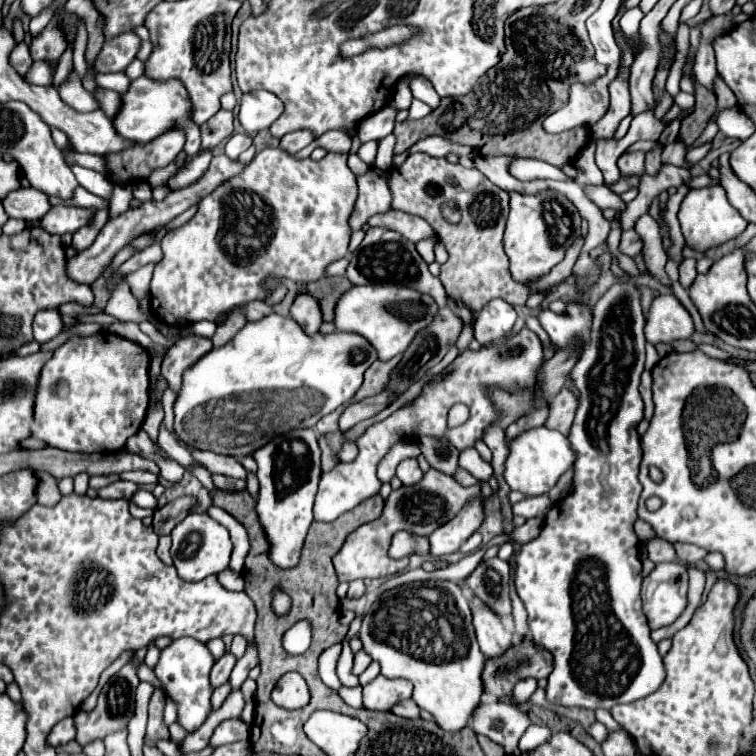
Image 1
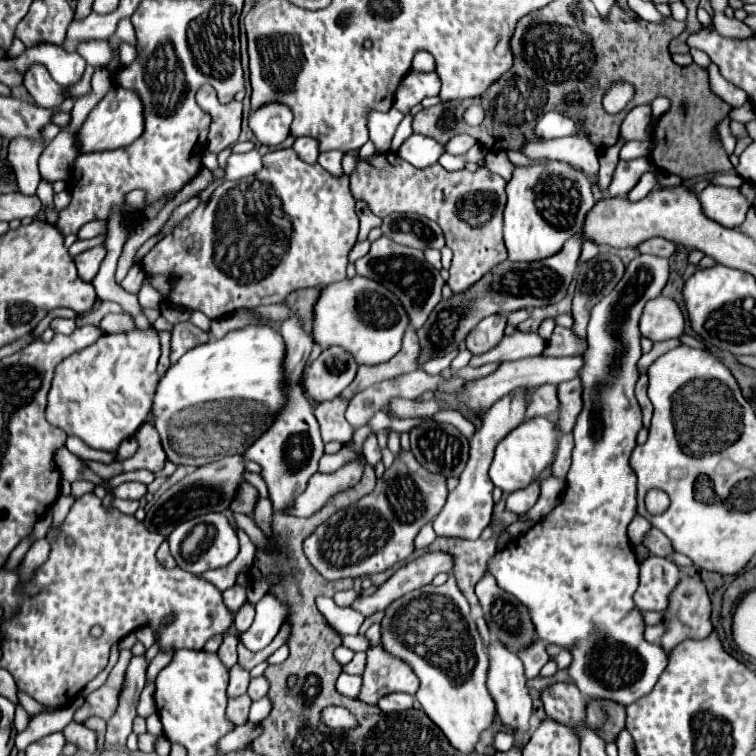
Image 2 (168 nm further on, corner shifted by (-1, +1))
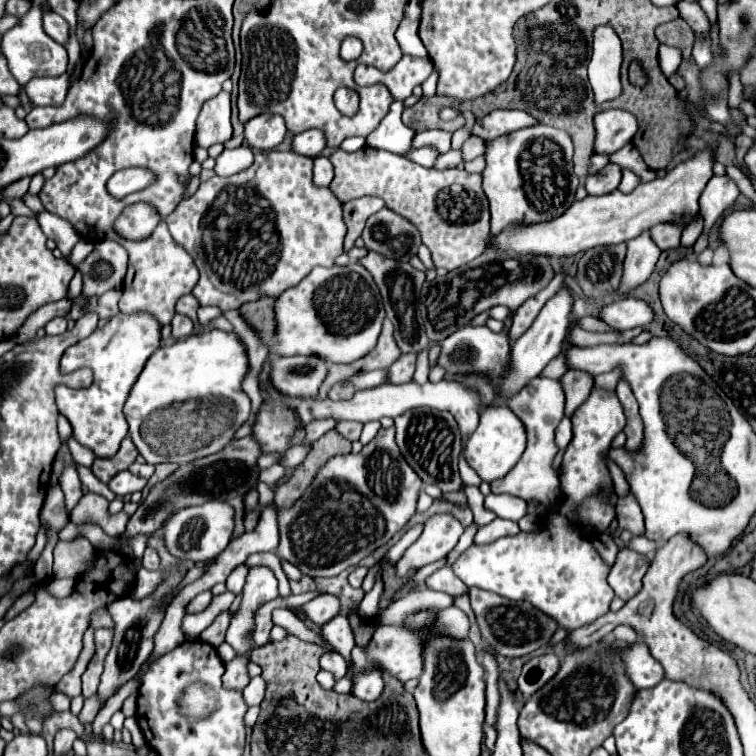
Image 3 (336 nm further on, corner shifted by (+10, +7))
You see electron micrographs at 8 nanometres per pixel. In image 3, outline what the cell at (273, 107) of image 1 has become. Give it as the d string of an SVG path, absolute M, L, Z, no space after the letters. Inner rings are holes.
M262 113L244 123L244 137L252 149L270 151L280 145L286 135L284 117L276 113Z

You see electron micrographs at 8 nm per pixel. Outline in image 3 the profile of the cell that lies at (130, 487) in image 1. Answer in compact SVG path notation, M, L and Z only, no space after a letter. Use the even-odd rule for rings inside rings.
M120 471L116 477L110 479L108 487L116 493L116 495L128 495L134 491L142 491L146 485L146 479L132 475L130 471Z

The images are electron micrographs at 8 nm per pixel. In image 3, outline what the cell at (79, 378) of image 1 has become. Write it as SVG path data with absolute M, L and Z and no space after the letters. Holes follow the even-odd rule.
M116 313L104 327L98 327L90 337L68 347L60 359L60 373L72 373L78 367L90 367L94 371L94 383L88 389L70 389L66 385L56 385L56 407L64 415L72 429L74 439L92 449L96 457L112 457L120 441L128 435L128 423L122 407L130 395L132 385L144 369L148 357L160 345L160 323L148 313L124 315Z

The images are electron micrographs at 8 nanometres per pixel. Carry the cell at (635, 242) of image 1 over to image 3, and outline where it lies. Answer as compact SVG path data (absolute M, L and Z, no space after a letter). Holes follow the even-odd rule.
M662 223L662 225L654 225L650 229L650 237L652 241L662 249L676 249L680 245L680 235L682 235L682 227L678 225L668 225L668 223Z

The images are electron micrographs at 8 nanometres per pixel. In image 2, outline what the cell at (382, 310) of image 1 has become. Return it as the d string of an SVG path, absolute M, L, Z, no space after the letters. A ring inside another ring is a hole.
M355 275L353 279L343 279L339 283L331 283L321 289L319 299L313 307L313 333L311 335L313 335L313 341L321 349L329 349L337 345L343 351L347 351L359 365L379 365L399 353L401 339L407 327L409 327L407 313L403 311L399 299L391 291L387 291L383 285L379 285L377 281Z

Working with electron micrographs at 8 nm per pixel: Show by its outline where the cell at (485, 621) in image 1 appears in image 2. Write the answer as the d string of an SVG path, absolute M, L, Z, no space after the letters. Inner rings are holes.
M493 641L489 647L487 647L487 653L489 653L489 661L491 661L491 667L489 667L489 691L497 703L497 715L501 717L501 723L511 729L513 737L515 737L515 743L513 747L517 749L523 749L527 743L529 743L529 731L531 731L531 725L529 725L529 717L531 717L531 697L529 697L529 691L527 691L527 685L525 685L525 675L523 675L523 663L521 659L513 653L513 651L507 651L507 647L499 647L497 641Z

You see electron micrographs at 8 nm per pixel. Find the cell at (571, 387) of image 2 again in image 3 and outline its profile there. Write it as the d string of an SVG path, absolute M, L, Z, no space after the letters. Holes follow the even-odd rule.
M568 369L562 377L560 377L560 385L564 389L566 395L566 409L564 415L572 417L572 413L584 403L584 399L588 397L592 385L594 385L594 377L588 375L586 371L576 371L576 369Z

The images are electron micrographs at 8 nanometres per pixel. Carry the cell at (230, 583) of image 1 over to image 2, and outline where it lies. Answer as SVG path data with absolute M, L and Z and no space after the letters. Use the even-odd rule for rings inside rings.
M235 585L235 587L231 587L223 593L223 599L225 599L225 605L227 605L229 611L237 611L247 599L247 589Z

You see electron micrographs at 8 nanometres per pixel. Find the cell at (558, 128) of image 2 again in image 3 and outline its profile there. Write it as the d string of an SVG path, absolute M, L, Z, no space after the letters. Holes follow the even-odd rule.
M498 109L488 113L486 117L478 119L476 125L472 127L472 135L482 137L484 141L492 141L496 137L514 133L516 129L526 129L532 125L540 125L536 117L524 111L508 111L508 109Z

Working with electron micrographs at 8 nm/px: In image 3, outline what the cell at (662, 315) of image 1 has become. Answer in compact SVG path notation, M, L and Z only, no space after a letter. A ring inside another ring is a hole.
M626 297L614 303L608 303L602 309L602 319L604 323L608 323L612 329L618 329L618 331L648 327L654 321L654 309L638 297Z

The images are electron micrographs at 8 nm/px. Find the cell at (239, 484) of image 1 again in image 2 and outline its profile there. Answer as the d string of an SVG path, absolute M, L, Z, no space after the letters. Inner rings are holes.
M247 483L247 487L243 487L243 491L239 491L239 495L235 497L235 503L231 503L231 511L233 513L243 513L243 515L253 515L255 505L257 505L259 493L253 485Z

